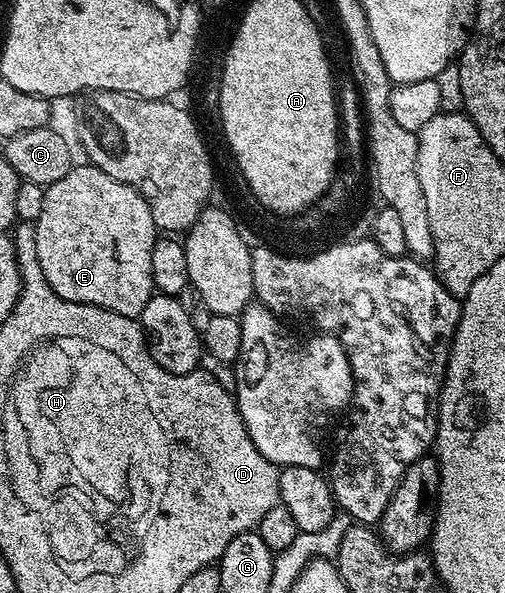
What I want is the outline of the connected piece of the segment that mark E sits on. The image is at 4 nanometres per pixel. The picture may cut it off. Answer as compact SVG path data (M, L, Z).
M75 166L63 179L50 184L44 193L44 209L32 224L36 237L36 257L44 273L44 281L52 285L52 293L64 301L96 305L129 319L138 319L150 296L155 294L152 281L152 249L156 228L150 207L134 187L108 177L99 167Z

